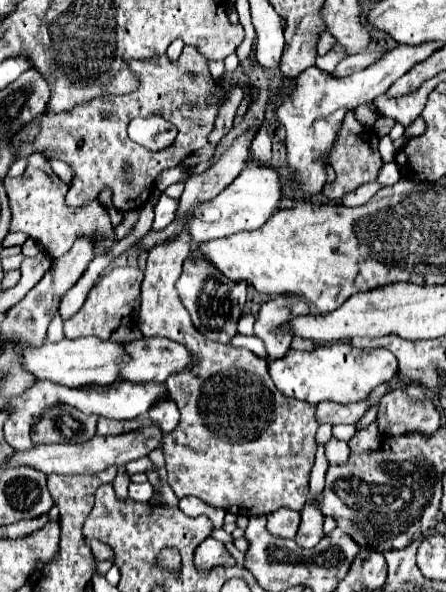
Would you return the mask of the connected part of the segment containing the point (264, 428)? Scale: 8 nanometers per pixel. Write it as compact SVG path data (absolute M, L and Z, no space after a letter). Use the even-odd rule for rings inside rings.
M187 231L175 237L175 241L167 241L163 245L153 247L147 257L145 279L141 285L143 297L139 313L139 331L143 333L143 337L167 337L185 345L195 357L195 361L187 369L183 369L183 373L167 377L169 395L181 411L181 423L177 431L163 437L167 481L179 499L185 495L195 495L213 507L221 507L229 513L243 517L269 515L283 507L299 511L307 501L309 471L313 467L317 449L315 433L319 423L315 417L315 405L283 397L269 377L265 359L259 359L247 349L209 341L193 327L191 317L181 305L175 291L175 283L181 275L183 261L189 257L189 251L191 237Z

